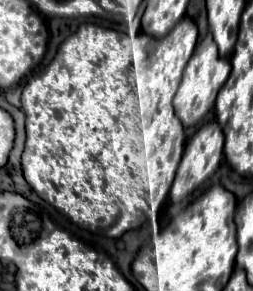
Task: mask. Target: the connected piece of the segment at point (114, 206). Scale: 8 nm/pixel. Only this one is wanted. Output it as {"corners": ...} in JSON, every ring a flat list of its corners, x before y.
{"corners":[[184,19,182,23,178,23,178,27,174,27,174,31,162,41,146,39,146,35,142,35,142,33,136,35,134,39,130,39,128,35,120,35,116,31,102,29,92,23,80,25,78,31,72,33,60,45,60,49,58,49,56,57,52,59,52,63,48,65,48,69,40,77,28,79,22,89,22,111,26,115,26,135,28,135,26,149,22,153,22,173,24,173,24,179,28,181,28,185,38,193,38,197,42,197,46,203,50,203,62,215,66,215,72,223,76,223,84,229,90,229,92,233,102,235,102,231,110,229,118,221,120,221,120,227,124,227,124,231,138,229,144,219,140,215,136,215,136,199,144,199,148,203,148,207,152,207,152,203,154,203,154,207,158,207,158,203,166,201,168,191,174,181,174,175,176,175,176,169,178,169,182,153,184,153,184,127,182,127,180,119,176,119,176,115,174,115,172,99,178,91,182,71,194,53,196,39,198,39,198,29,190,19]]}

